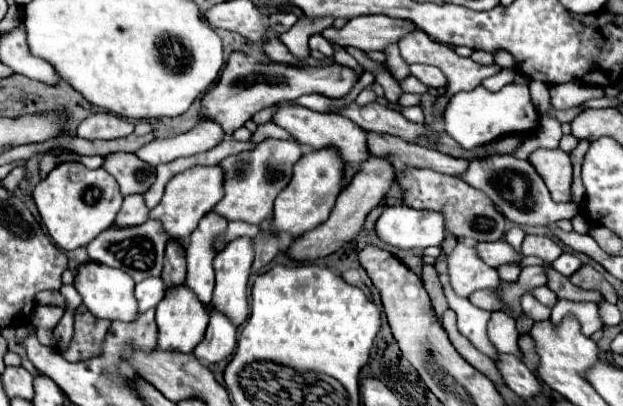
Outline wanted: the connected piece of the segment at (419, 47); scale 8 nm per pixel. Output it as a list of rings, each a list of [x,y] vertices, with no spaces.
[[[413,31],[409,37],[403,37],[401,41],[399,41],[399,49],[401,49],[401,57],[411,65],[411,63],[418,64],[426,64],[435,65],[435,67],[439,67],[443,73],[445,73],[445,77],[447,77],[447,91],[441,95],[441,97],[437,97],[437,101],[435,101],[435,113],[441,113],[443,111],[443,107],[447,105],[447,101],[457,93],[457,91],[471,91],[471,89],[475,89],[483,79],[487,79],[487,77],[493,77],[493,75],[497,75],[499,71],[501,71],[501,67],[499,65],[495,65],[495,63],[491,63],[491,65],[479,65],[479,63],[475,63],[473,59],[465,59],[465,57],[459,57],[449,45],[441,45],[441,43],[437,43],[437,41],[433,41],[431,37],[427,37],[427,33],[425,31]]]

